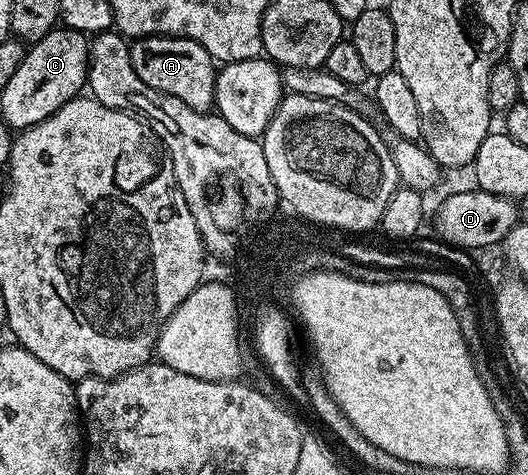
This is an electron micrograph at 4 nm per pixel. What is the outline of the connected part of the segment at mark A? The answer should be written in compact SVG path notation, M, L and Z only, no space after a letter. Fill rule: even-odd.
M144 36L130 44L130 61L132 70L140 78L140 82L148 82L152 90L160 90L164 94L172 94L172 98L180 98L184 106L192 106L197 112L210 112L214 108L214 87L218 77L218 68L214 57L204 50L204 46L195 40L186 40L182 36Z

